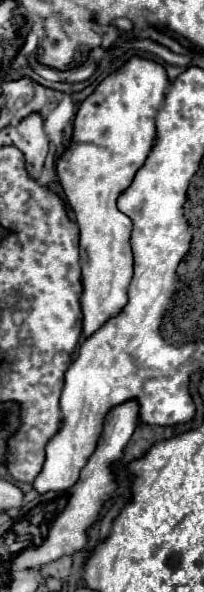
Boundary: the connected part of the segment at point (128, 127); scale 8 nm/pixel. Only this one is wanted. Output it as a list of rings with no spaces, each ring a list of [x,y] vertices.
[[[130,58],[80,104],[74,120],[72,144],[56,166],[60,184],[80,226],[80,266],[84,284],[80,302],[84,312],[84,336],[94,334],[128,302],[126,292],[132,280],[132,222],[118,212],[116,198],[130,186],[136,170],[144,164],[152,148],[156,126],[150,114],[158,114],[166,84],[166,70],[160,64],[144,58]]]

